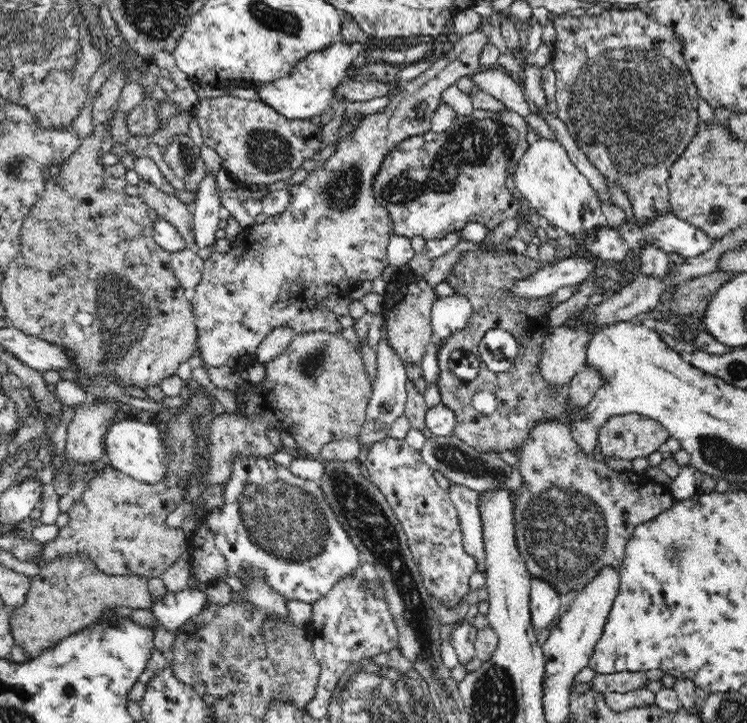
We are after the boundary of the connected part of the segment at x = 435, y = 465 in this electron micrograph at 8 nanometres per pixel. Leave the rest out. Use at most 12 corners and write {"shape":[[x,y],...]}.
{"shape":[[427,434],[433,471],[479,493],[515,492],[521,472],[454,434]]}

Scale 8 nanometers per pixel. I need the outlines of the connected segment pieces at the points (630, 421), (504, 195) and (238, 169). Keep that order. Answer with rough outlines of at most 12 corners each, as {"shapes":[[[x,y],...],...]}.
{"shapes":[[[638,413],[598,429],[598,455],[654,458],[669,433]],[[457,115],[374,176],[396,236],[521,224],[498,120]],[[260,99],[191,112],[239,187],[288,181],[323,145],[321,123]]]}

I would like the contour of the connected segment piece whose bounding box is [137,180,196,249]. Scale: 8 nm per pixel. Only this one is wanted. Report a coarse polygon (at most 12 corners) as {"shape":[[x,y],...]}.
{"shape":[[140,180],[138,195],[196,249],[191,208]]}

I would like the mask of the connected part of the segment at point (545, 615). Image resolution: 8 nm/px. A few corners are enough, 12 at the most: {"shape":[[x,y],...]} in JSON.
{"shape":[[532,576],[529,607],[536,632],[559,618],[561,594]]}

